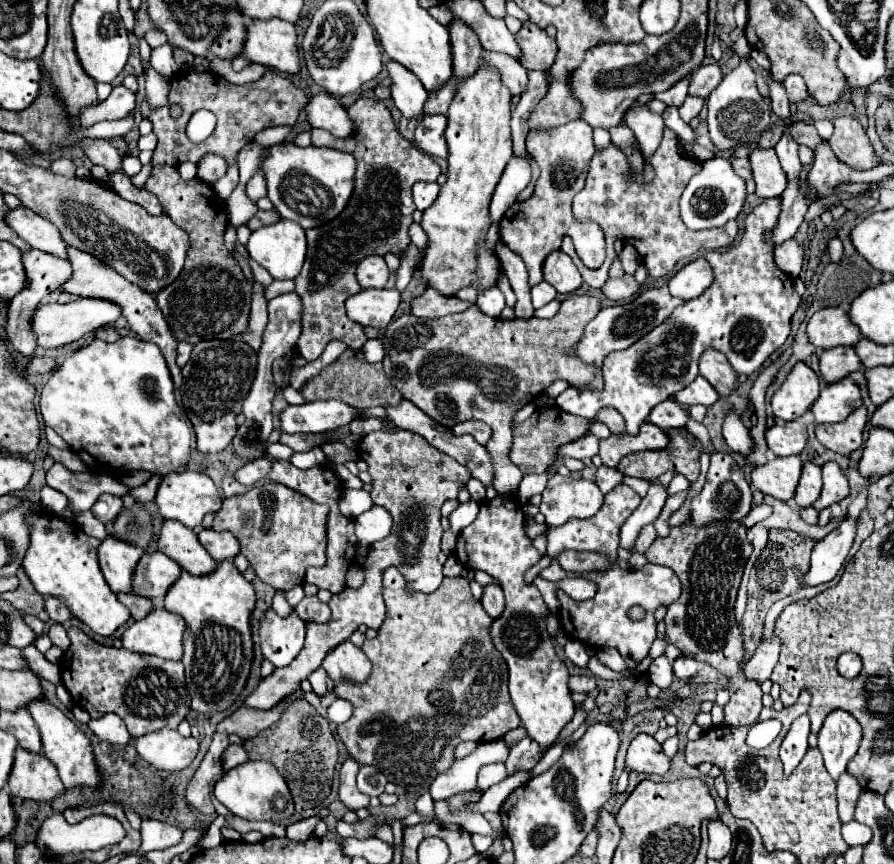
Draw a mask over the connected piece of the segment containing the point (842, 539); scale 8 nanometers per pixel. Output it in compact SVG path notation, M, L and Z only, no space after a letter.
M845 519L835 531L831 531L825 539L821 539L811 553L811 567L803 577L803 587L813 587L821 583L829 583L845 563L845 557L853 545L855 537L855 521Z

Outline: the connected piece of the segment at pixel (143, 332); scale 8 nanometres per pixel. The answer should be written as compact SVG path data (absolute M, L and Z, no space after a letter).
M69 247L69 257L71 257L71 267L73 267L73 275L67 283L63 283L63 291L75 295L75 297L91 297L91 299L105 299L105 301L111 301L115 305L121 307L121 315L127 319L129 323L129 329L133 333L139 335L139 339L143 341L151 341L155 345L159 345L161 353L165 355L167 359L167 365L169 365L169 371L171 371L171 377L173 377L173 383L175 387L181 385L181 369L179 365L175 363L175 357L177 357L177 339L173 337L171 329L167 327L167 321L163 319L163 313L159 311L157 303L155 303L155 295L151 293L145 293L143 289L135 287L133 283L129 283L127 279L123 279L123 275L115 273L109 265L101 263L99 259L95 259L93 255L89 253L83 253L79 249L73 249Z

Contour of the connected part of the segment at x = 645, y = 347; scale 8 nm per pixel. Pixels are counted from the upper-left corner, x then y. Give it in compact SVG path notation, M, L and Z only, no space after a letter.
M781 197L765 199L751 209L739 243L705 253L713 269L711 287L697 299L679 305L659 327L629 349L611 353L603 365L605 391L579 393L575 387L567 387L557 397L559 407L581 417L595 417L601 407L615 407L625 417L625 433L637 435L657 403L673 397L699 375L699 359L706 348L721 351L739 375L757 371L787 341L791 317L801 303L793 289L793 277L783 273L773 261L775 245L765 239L765 233L775 229L779 213Z

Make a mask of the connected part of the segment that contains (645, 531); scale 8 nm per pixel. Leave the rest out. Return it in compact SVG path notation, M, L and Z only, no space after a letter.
M647 525L647 527L643 527L643 529L639 531L639 537L637 537L637 541L635 541L635 547L637 547L637 551L639 551L639 553L645 553L645 551L649 549L649 545L651 545L655 539L657 539L655 527L653 527L653 525Z

